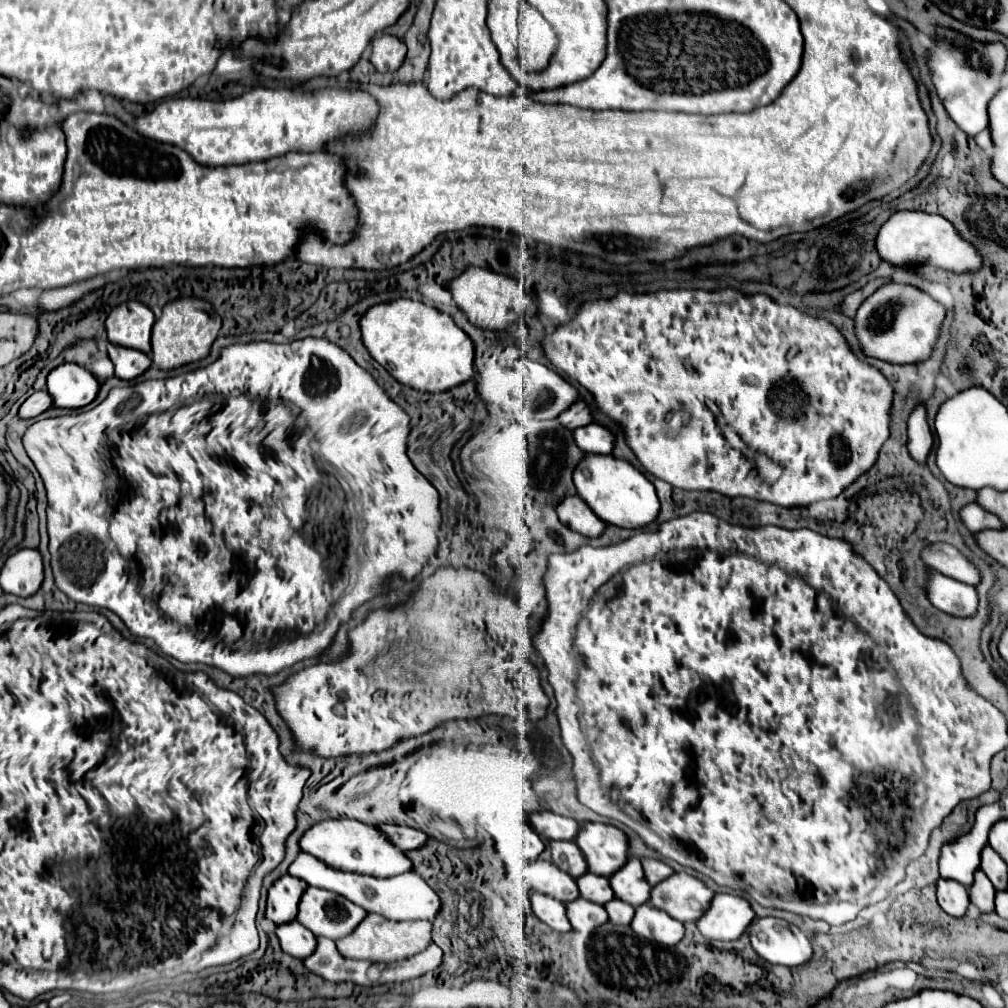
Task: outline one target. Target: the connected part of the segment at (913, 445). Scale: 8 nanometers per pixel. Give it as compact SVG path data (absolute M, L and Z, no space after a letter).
M917 404L913 408L913 412L909 414L907 432L909 432L909 442L907 442L909 454L917 462L925 464L927 454L929 454L929 450L933 446L933 436L931 436L929 424L927 424L927 414L925 414L925 406L923 404Z

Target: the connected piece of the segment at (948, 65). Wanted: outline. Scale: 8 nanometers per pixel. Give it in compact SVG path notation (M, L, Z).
M939 28L935 50L929 52L929 70L943 106L951 120L969 136L977 136L987 128L987 104L999 88L1007 50L1003 44L981 44L953 30Z

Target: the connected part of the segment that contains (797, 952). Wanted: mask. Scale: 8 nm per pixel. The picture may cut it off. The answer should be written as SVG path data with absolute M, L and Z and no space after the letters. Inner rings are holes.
M757 918L749 926L753 950L771 964L799 966L805 964L813 950L807 936L781 918Z

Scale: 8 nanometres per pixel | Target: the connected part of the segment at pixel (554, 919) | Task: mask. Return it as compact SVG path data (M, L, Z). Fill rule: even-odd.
M535 892L533 912L541 922L545 922L547 926L551 926L557 932L569 932L571 930L571 924L569 924L567 914L565 914L565 904L555 900L555 898L549 898L545 894Z

